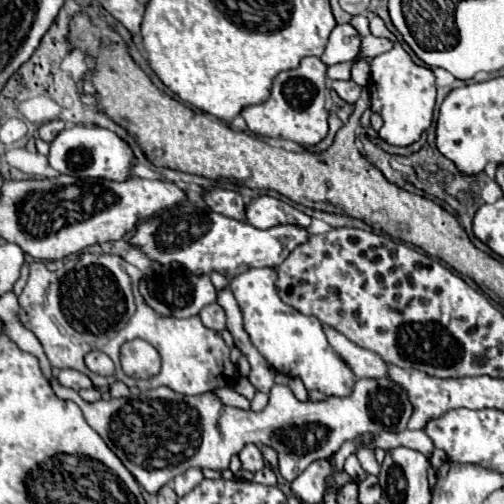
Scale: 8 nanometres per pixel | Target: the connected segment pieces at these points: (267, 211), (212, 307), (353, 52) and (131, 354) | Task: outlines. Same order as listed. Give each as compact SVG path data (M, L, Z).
M258 196L246 204L246 220L258 228L272 228L276 224L298 224L310 226L310 216L296 210L294 206L272 198L272 196Z
M208 304L208 306L204 306L198 316L200 316L202 324L204 324L206 328L210 328L210 330L220 332L220 330L226 328L226 314L224 314L224 310L222 310L218 304Z
M338 24L328 40L328 46L322 54L322 62L328 66L340 62L352 62L360 52L360 34L352 24Z
M130 340L122 346L122 368L126 374L134 378L150 378L150 374L158 374L160 362L158 352L142 340Z

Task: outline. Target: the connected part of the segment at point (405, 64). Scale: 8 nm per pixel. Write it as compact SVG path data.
M380 16L372 18L370 30L374 36L390 38L394 48L376 56L370 64L370 96L372 96L372 112L378 112L384 120L378 136L392 144L392 146L410 146L420 140L422 132L430 128L434 102L436 102L436 86L434 86L434 72L426 66L418 66L412 62L410 54L402 48L398 38L386 28Z

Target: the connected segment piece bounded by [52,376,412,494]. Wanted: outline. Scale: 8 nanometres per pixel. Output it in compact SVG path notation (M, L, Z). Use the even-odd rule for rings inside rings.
M388 376L358 378L352 394L328 396L316 402L300 402L288 386L274 386L270 390L270 402L262 412L230 408L212 392L186 396L166 390L164 386L130 398L110 398L94 404L84 402L78 392L60 386L56 378L52 380L52 388L60 400L68 398L82 408L88 424L150 494L156 494L164 484L184 474L188 468L226 470L230 458L246 444L274 448L278 452L280 474L292 482L312 462L334 456L346 440L378 430L402 432L412 416L408 392Z

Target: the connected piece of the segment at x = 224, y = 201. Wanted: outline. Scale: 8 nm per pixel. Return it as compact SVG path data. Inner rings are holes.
M210 188L204 190L204 202L218 214L236 218L236 220L244 220L242 218L242 206L244 200L238 192L234 190L224 190L224 188Z

